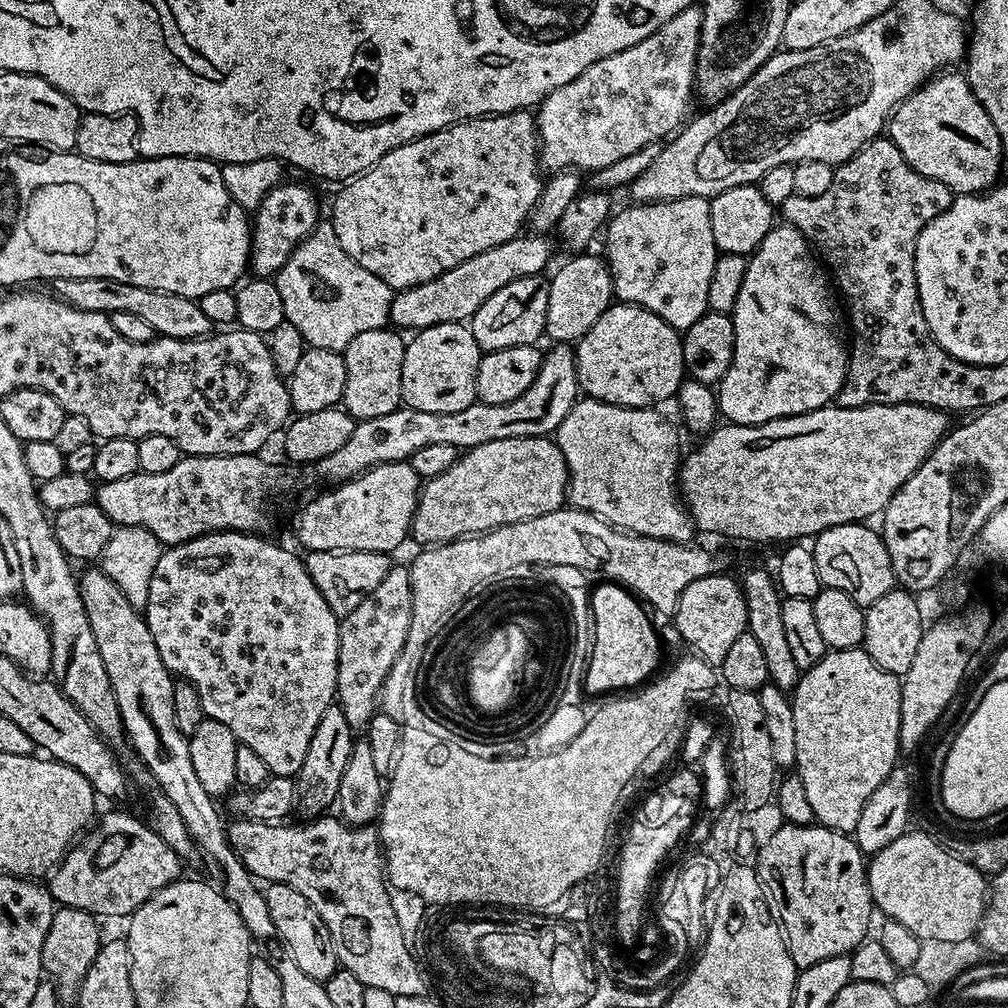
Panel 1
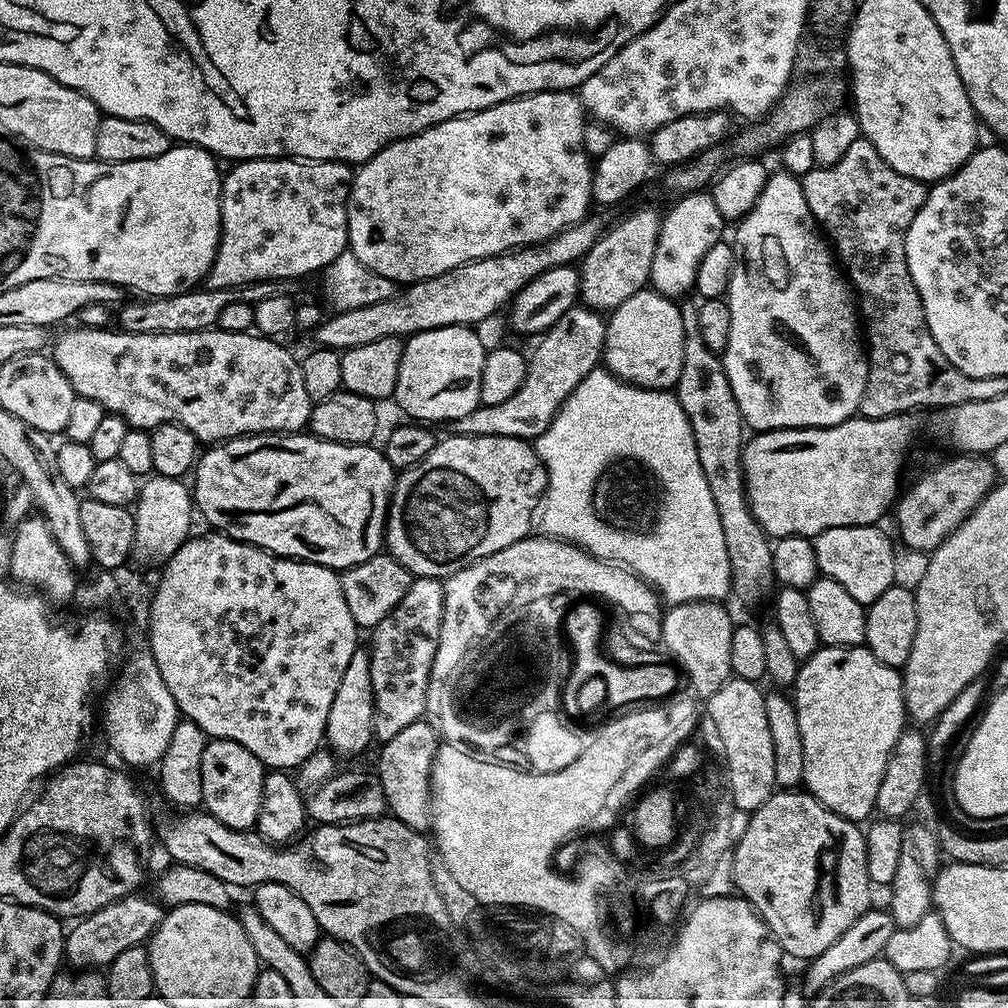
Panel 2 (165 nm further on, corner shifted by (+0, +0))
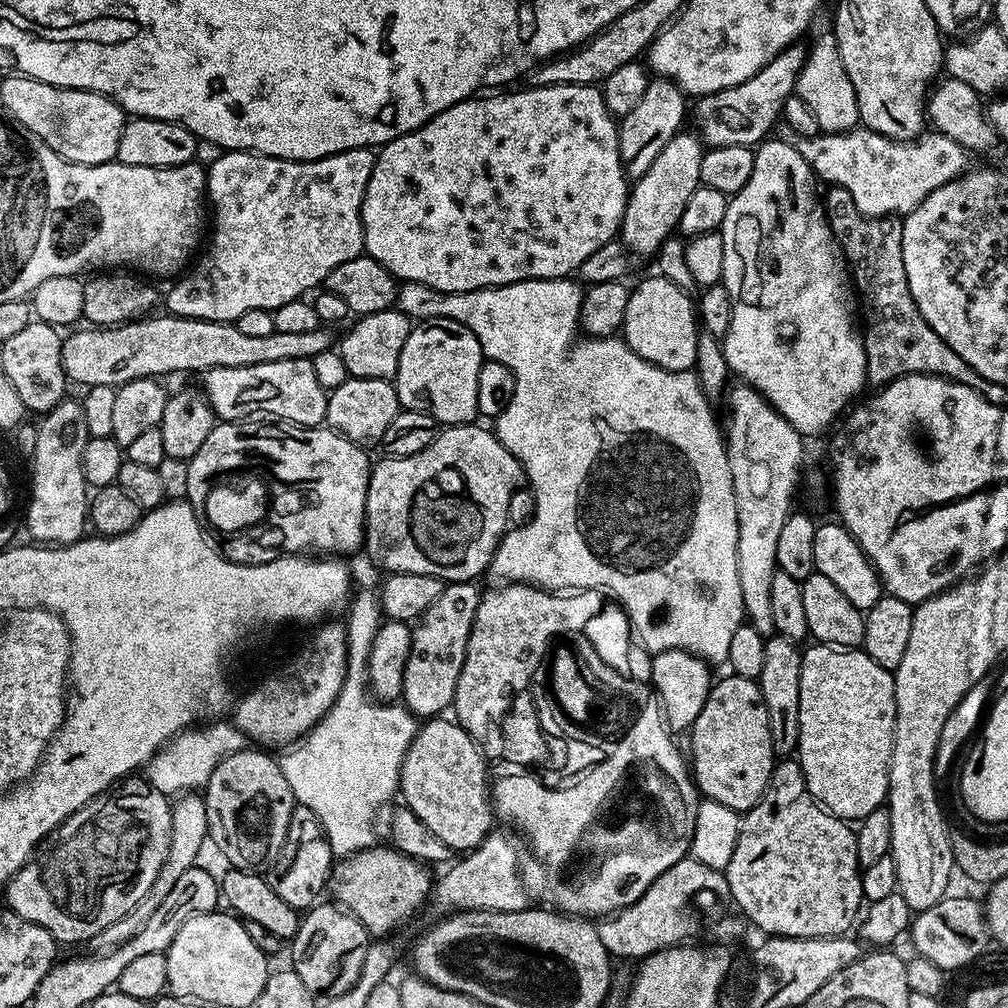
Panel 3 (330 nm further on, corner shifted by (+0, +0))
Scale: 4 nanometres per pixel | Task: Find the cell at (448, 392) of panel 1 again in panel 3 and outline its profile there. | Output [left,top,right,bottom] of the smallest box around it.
[394,318,485,426]

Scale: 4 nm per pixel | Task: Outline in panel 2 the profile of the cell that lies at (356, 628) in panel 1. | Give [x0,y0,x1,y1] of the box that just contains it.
[370,576,444,741]

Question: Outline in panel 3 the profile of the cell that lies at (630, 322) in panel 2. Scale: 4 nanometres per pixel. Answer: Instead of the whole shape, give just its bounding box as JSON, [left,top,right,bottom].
[622,274,699,372]

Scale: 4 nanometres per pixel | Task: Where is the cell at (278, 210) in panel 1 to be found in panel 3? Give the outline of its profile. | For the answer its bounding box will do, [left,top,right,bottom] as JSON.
[167,148,376,324]

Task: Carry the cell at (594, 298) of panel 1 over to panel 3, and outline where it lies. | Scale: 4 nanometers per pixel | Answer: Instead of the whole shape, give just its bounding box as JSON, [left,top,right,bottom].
[619,134,705,257]

